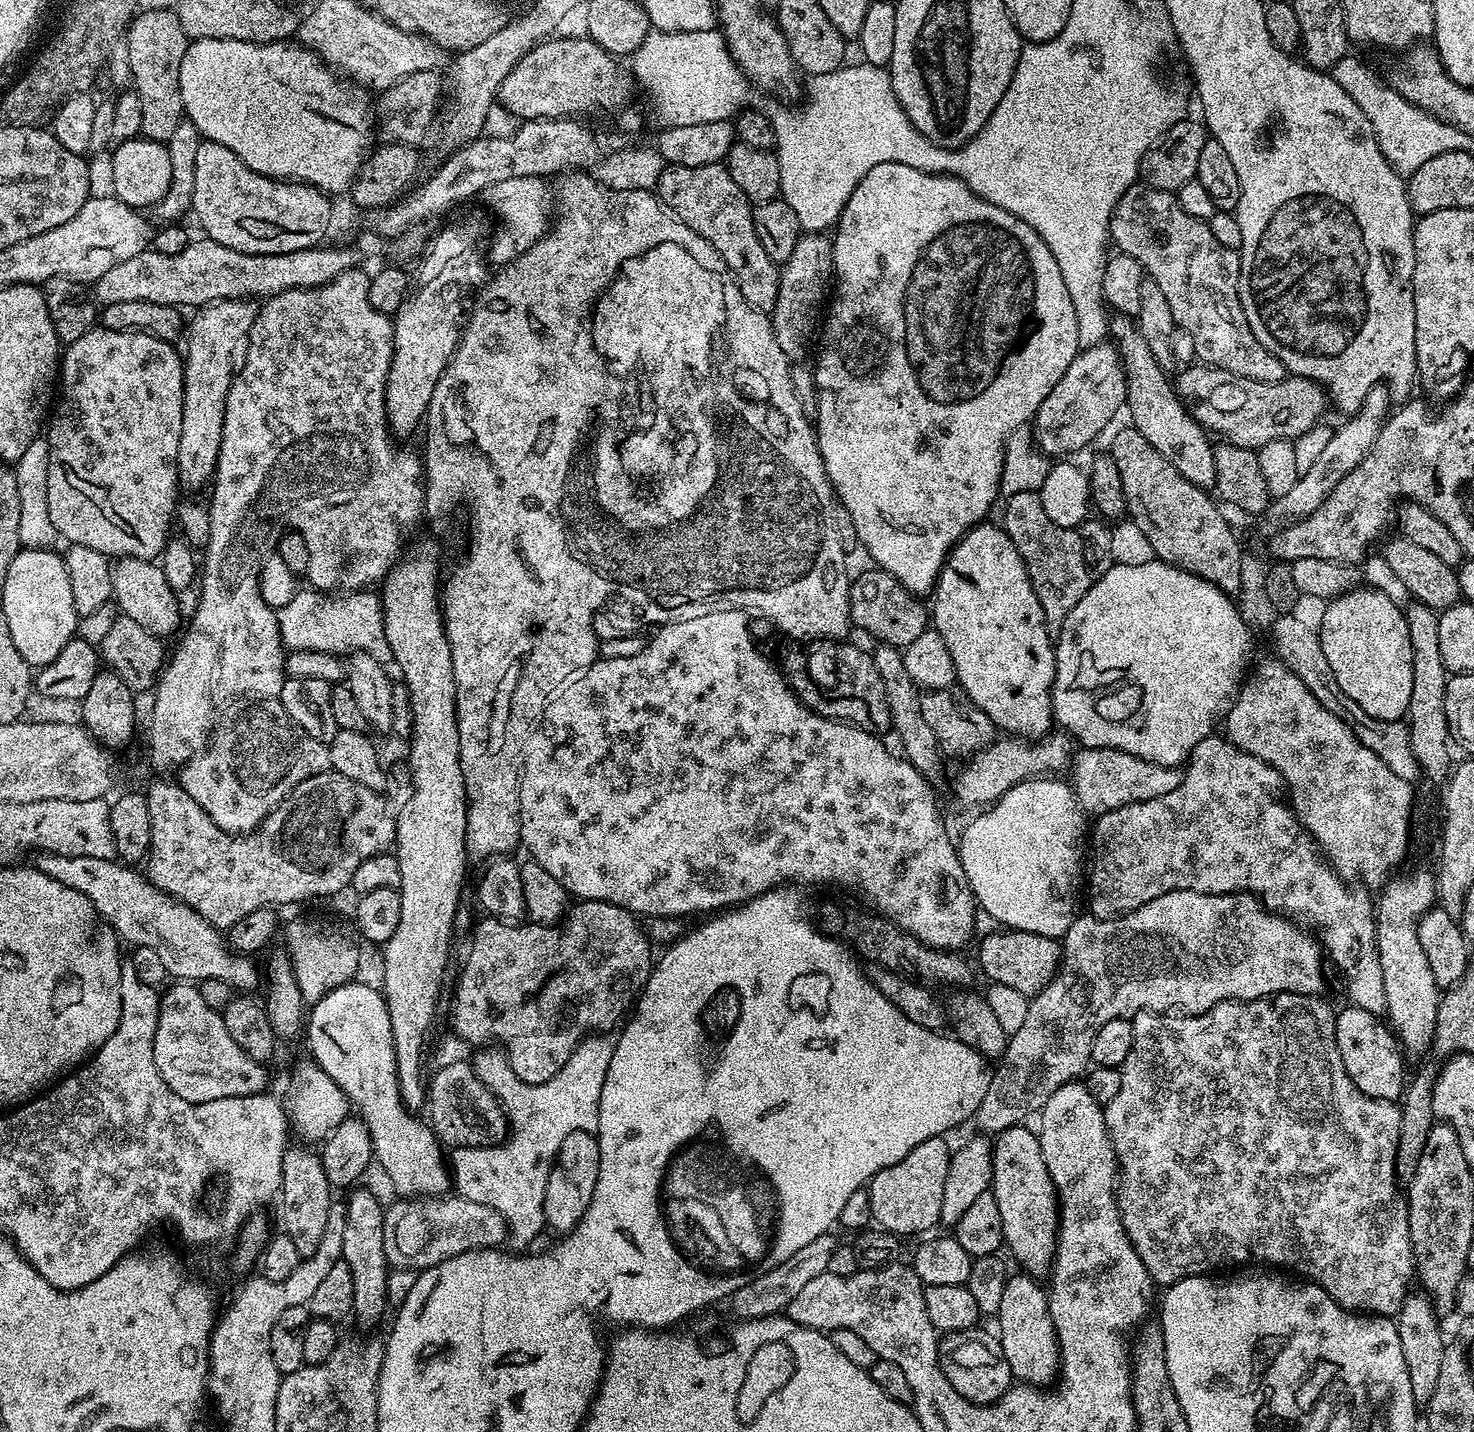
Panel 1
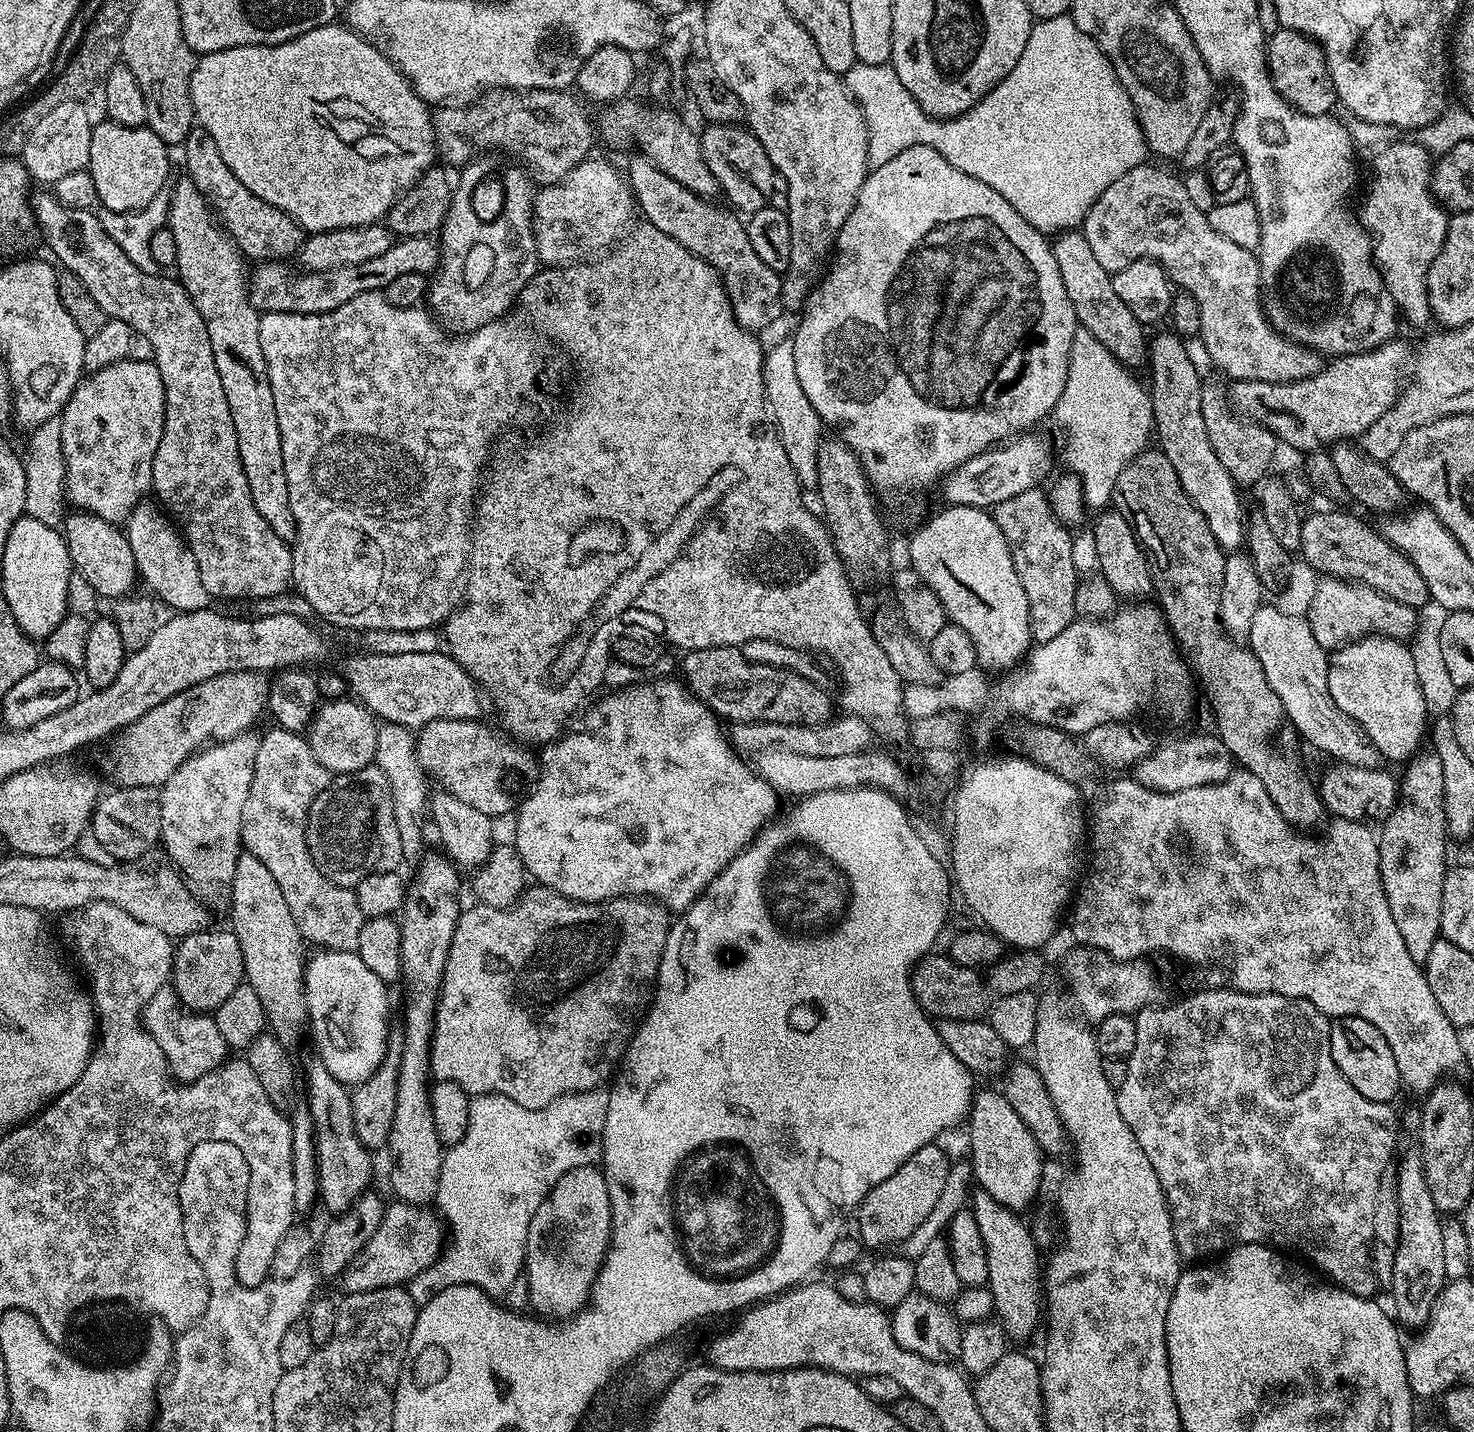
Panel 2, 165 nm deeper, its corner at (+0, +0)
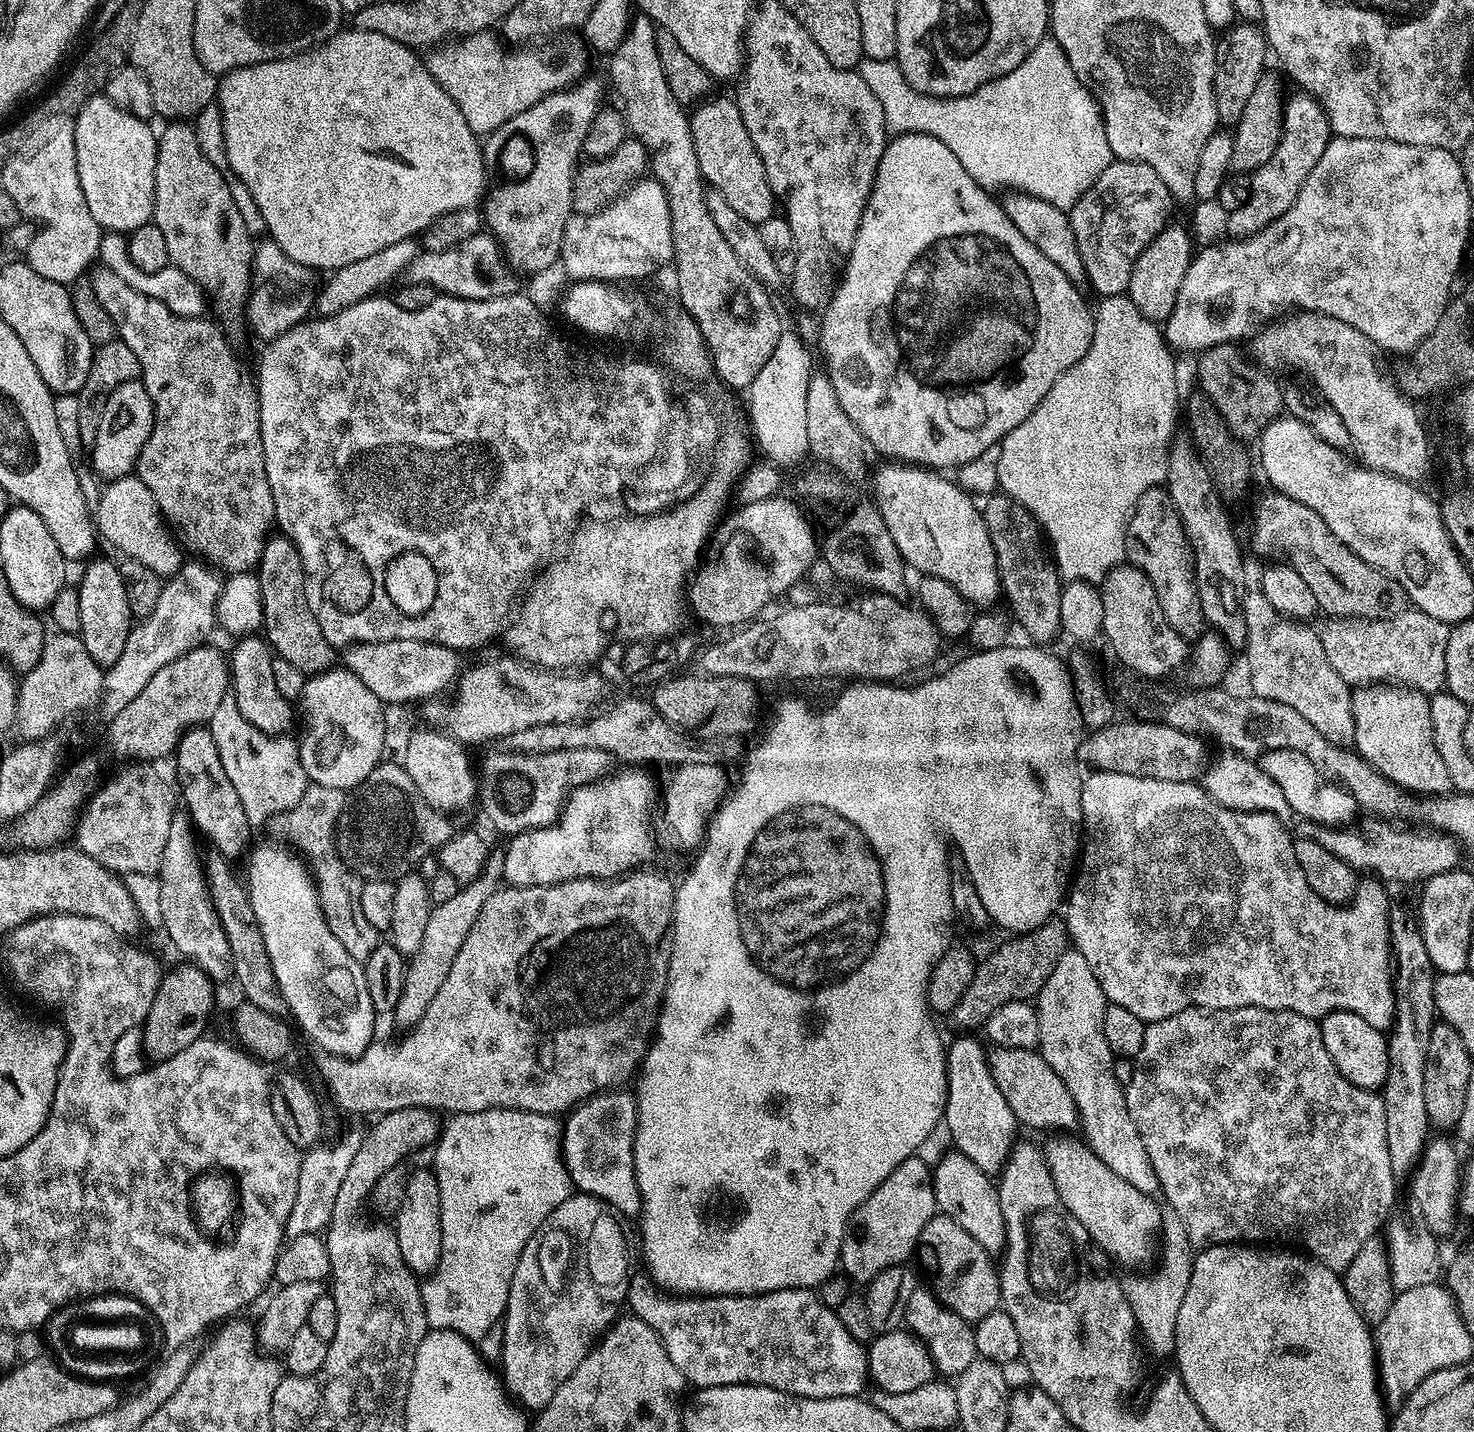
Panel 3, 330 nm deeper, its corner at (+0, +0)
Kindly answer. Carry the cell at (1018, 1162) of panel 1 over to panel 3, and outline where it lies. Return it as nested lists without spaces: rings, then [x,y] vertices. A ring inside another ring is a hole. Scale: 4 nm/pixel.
[[[960,1034],[953,1044],[951,1041],[947,1045],[948,1093],[942,1124],[945,1129],[948,1127],[948,1132],[956,1143],[953,1144],[955,1151],[966,1154],[966,1158],[970,1158],[978,1170],[996,1178],[1004,1171],[1006,1162],[1018,1143],[1018,1121],[990,1074],[986,1048],[972,1036],[975,1035]]]

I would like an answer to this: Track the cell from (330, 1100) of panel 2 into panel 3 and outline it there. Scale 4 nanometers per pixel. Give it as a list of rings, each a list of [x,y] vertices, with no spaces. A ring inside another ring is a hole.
[[[212,854],[209,860],[207,857],[203,861],[203,865],[212,905],[218,914],[218,922],[222,922],[222,930],[226,930],[226,942],[230,942],[232,976],[240,979],[240,988],[244,991],[243,999],[258,1006],[258,1010],[277,1014],[287,1013],[288,1007],[282,998],[282,990],[270,966],[270,954],[266,954],[266,942],[262,942],[262,930],[256,921],[254,906],[250,906],[247,887],[242,883],[241,877],[239,880],[232,873],[233,865],[223,856]]]

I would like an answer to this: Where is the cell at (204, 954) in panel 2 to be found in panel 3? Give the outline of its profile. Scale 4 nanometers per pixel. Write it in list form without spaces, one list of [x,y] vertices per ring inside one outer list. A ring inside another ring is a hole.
[[[187,962],[181,965],[161,977],[160,986],[151,1000],[150,1010],[141,1027],[143,1055],[155,1063],[169,1060],[201,1039],[214,1008],[215,983],[196,965]]]

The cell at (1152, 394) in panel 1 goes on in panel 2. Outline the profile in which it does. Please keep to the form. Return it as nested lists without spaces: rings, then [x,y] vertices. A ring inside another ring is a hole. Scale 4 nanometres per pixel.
[[[1069,230],[1061,232],[1051,241],[1054,260],[1058,262],[1062,274],[1062,284],[1066,286],[1066,298],[1070,298],[1070,306],[1074,306],[1074,314],[1079,327],[1090,330],[1110,354],[1114,354],[1122,363],[1129,366],[1143,365],[1146,360],[1145,325],[1130,314],[1126,302],[1118,298],[1114,291],[1112,273],[1102,270],[1098,258],[1094,258],[1094,250],[1090,250],[1090,242],[1086,242],[1083,231]]]

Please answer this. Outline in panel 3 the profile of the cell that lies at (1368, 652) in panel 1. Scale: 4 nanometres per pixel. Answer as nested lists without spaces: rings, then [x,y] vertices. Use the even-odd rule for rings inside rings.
[[[1370,683],[1352,693],[1355,751],[1370,767],[1394,782],[1405,792],[1426,796],[1443,796],[1453,791],[1450,773],[1434,746],[1430,726],[1430,699],[1414,688],[1395,683]]]

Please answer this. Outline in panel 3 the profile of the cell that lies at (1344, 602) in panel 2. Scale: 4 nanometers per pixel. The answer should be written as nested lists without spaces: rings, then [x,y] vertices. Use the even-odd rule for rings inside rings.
[[[1407,608],[1390,619],[1358,619],[1339,617],[1331,619],[1320,635],[1327,661],[1334,667],[1338,676],[1350,686],[1363,686],[1370,683],[1395,683],[1401,687],[1414,688],[1425,695],[1441,691],[1445,685],[1446,642],[1449,641],[1450,626],[1439,622],[1430,614],[1417,608]]]

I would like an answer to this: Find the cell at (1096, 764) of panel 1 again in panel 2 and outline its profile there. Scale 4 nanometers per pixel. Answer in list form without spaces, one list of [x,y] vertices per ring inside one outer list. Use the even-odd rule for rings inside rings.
[[[1184,736],[1181,740],[1168,740],[1164,745],[1153,747],[1150,754],[1142,757],[1134,766],[1134,778],[1143,788],[1155,792],[1181,792],[1198,786],[1222,782],[1234,771],[1230,750],[1219,736]]]

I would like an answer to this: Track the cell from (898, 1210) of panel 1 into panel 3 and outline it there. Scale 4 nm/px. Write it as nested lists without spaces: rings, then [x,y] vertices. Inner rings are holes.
[[[919,1155],[906,1158],[906,1162],[902,1162],[902,1166],[898,1166],[892,1171],[890,1178],[882,1181],[878,1190],[874,1190],[874,1194],[870,1194],[870,1198],[866,1198],[863,1206],[852,1215],[852,1221],[848,1223],[848,1229],[840,1247],[839,1262],[843,1275],[849,1281],[857,1282],[856,1280],[861,1280],[861,1282],[867,1282],[873,1280],[878,1274],[882,1274],[882,1270],[886,1270],[895,1264],[904,1264],[907,1261],[907,1256],[911,1252],[913,1255],[917,1251],[920,1235],[926,1226],[926,1222],[930,1222],[930,1218],[937,1215],[938,1212],[936,1199],[932,1193],[933,1169],[930,1164],[920,1159]]]

